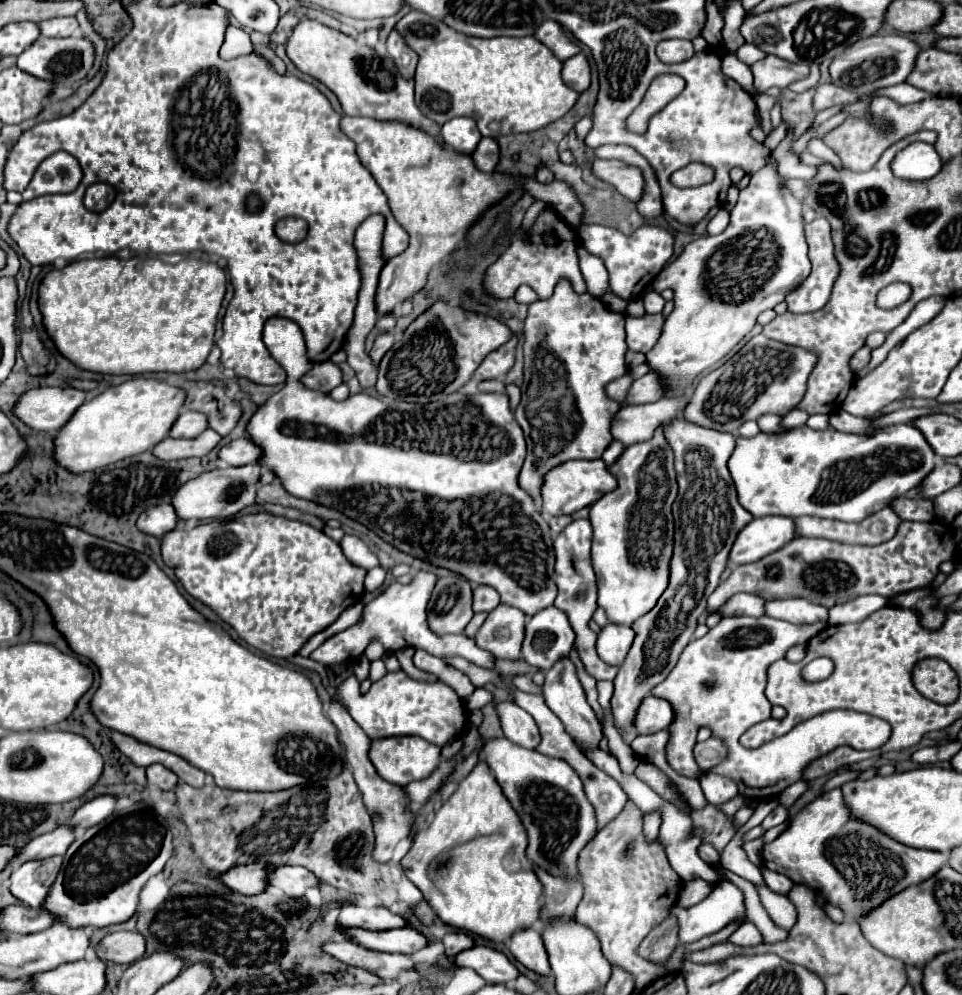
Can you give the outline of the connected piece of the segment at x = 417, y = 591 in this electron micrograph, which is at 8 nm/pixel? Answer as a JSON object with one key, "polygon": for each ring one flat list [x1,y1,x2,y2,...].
{"polygon":[[418,571,414,573,414,581,410,585,390,585,378,599,370,601,368,605,364,605,362,611,362,619,360,623,352,625,346,631,336,633,334,637,330,637,328,641,324,641,312,655,312,661,324,663,328,667,332,665,342,665,342,663,350,663,356,661,364,649,368,647,370,641,380,641,384,645,386,651,398,651,406,645,412,645,416,649,424,649,434,657,464,657,470,663,476,663,480,667,488,667,494,669,494,657,492,653,480,649,474,639,468,639,466,635,448,635,448,637,438,637,428,629,426,623,426,605,430,599,430,593,434,589,436,577,428,571]]}

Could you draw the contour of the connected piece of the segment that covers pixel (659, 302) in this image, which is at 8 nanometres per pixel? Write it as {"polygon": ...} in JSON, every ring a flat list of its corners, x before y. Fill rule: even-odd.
{"polygon":[[652,291,650,295,644,295,644,309,646,309,646,313,660,313,664,309,664,303,666,301,656,291]]}

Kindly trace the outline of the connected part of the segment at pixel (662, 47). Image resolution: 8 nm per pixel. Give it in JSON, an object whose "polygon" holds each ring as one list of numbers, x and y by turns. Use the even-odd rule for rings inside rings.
{"polygon":[[666,39,658,43,656,55,664,63,680,63,694,55,694,47,686,39]]}

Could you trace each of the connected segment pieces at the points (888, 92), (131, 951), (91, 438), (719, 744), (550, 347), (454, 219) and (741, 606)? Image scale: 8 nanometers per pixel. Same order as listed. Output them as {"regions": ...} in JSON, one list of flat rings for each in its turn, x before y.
{"regions":[[[902,83,902,85,894,85,894,87,880,89,880,91,876,93,876,97,880,97,880,95,890,97,890,99,902,103,902,105,904,105,904,103,916,103,916,101,922,101,922,99,930,99,930,97,934,97,932,93,924,93,922,89,918,89,918,87,910,85,910,83]],[[120,931,120,933,110,933,106,935,96,947,94,955,104,961,114,961,114,963,134,963,144,955,146,943,144,937,136,931]],[[138,377,118,387,110,387,94,399,84,401,82,409,78,409,66,427,58,431,54,439,54,461,64,465,64,469,70,469,70,473,88,473,102,465,112,465,114,461,144,453,168,437,182,401,182,389,156,379]],[[710,737,708,741,694,745,694,757,702,771,710,771,716,765,720,765,722,759,726,759,726,755,728,755,728,749,724,741,718,737]],[[561,279,548,300,538,300,528,307,528,317,524,325,524,385,522,401,514,411,520,423,528,455,520,471,518,483,532,499,540,499,540,489,544,475,560,463,570,459,600,459,604,449,614,441,610,433,610,423,620,411,620,405,606,395,606,385,628,373,626,369,626,331,624,315,610,311,600,299,584,293,578,295,569,281]],[[346,115,342,117,340,127,356,143,356,153,362,165,374,175,376,183,388,197,392,215,410,233,408,249,390,259,380,271,374,297,378,315,392,313,398,303,412,299,426,285,428,273,456,249,480,213,492,203,500,201,516,185,530,191,546,205,552,205,570,227,578,227,582,223,584,207,566,181,556,179,548,185,542,185,534,179,512,179,500,173,480,173,474,167,470,153,476,149,482,135,478,133,476,121,470,117,446,121,440,129,444,141,430,137,426,131,406,125,404,121,378,121,370,117]],[[738,593,728,603,720,609,722,615,750,615,750,617,762,617,766,615,764,609,766,601,758,595,748,595,748,593]]]}

